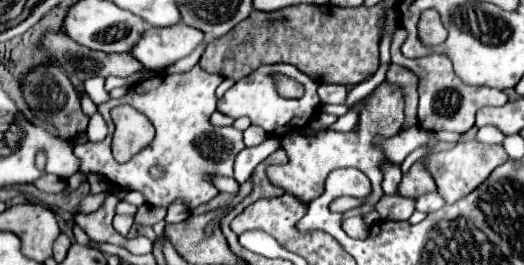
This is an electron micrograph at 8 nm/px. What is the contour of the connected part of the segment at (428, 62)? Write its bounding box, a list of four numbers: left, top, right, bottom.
[392,27,508,133]

